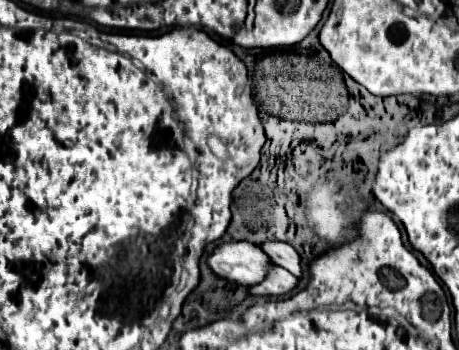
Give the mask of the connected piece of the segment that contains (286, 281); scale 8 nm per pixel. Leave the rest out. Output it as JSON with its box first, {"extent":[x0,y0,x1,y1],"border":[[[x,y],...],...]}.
{"extent":[250,266,298,296],"border":[[[272,266],[268,278],[256,286],[250,288],[250,292],[254,296],[284,296],[290,290],[294,290],[298,286],[298,278],[292,276],[288,270]]]}

